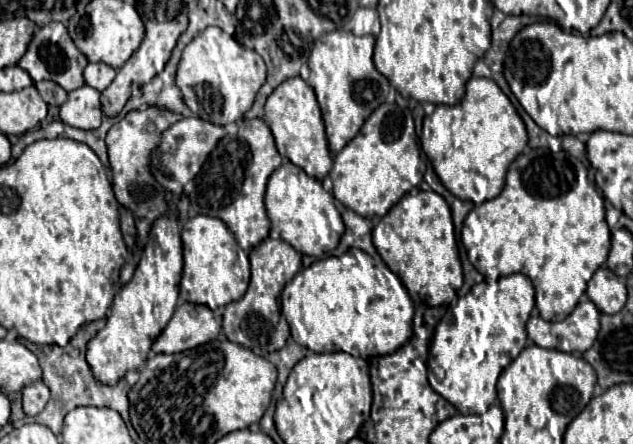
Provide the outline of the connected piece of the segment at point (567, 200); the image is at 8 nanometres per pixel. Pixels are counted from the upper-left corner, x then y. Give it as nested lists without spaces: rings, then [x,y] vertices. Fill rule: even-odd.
[[[531,148],[523,152],[507,170],[503,192],[473,208],[463,224],[461,242],[471,264],[487,278],[497,280],[503,274],[525,274],[535,286],[535,306],[543,320],[555,322],[567,318],[587,290],[593,272],[605,264],[611,247],[611,232],[606,218],[605,200],[589,180],[587,168],[567,152]]]

